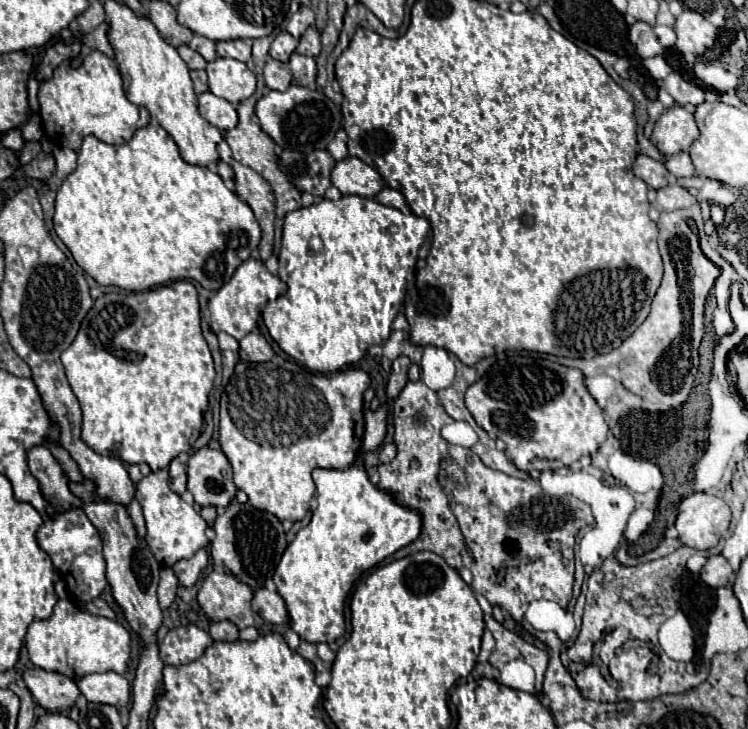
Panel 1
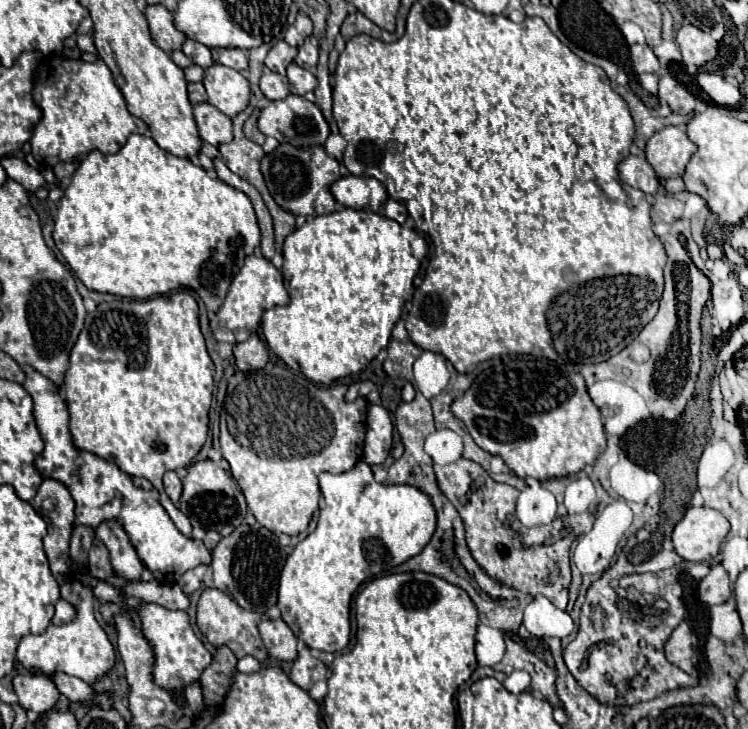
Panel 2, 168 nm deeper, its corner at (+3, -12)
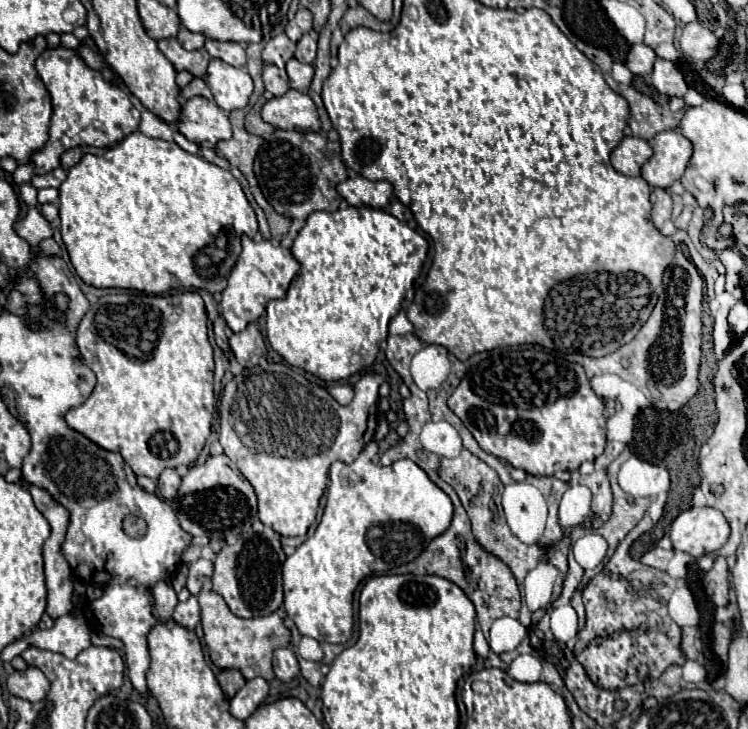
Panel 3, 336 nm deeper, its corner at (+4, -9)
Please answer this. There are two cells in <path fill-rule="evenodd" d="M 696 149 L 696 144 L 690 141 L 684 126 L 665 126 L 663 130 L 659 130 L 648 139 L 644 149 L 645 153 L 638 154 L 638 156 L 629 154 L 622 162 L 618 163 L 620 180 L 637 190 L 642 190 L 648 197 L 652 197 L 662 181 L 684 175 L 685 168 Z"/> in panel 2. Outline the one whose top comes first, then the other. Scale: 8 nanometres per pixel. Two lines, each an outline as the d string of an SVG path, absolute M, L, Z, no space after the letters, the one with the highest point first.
M671 125L652 135L644 150L646 160L662 182L683 176L696 149L696 144L690 141L684 126Z
M645 153L638 154L638 156L629 154L618 163L618 174L622 182L637 188L637 190L642 190L648 197L652 197L661 184L656 171L646 160Z

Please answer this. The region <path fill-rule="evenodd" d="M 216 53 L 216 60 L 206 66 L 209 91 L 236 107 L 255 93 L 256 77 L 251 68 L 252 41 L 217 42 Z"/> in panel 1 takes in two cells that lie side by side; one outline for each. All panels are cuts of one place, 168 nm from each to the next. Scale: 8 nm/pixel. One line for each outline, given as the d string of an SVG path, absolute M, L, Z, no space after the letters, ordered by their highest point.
M237 39L217 42L216 53L220 58L234 58L251 66L252 41L250 39Z
M217 57L208 62L206 74L209 91L234 107L255 93L256 77L251 66L234 58Z

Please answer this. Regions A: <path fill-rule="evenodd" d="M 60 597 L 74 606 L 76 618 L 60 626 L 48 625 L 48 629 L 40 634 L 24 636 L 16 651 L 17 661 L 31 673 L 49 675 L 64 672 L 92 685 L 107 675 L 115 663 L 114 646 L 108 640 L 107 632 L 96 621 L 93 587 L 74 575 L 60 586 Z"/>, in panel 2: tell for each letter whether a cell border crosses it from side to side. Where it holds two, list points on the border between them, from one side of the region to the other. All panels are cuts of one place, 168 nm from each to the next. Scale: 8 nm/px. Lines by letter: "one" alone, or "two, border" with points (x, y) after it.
A: one

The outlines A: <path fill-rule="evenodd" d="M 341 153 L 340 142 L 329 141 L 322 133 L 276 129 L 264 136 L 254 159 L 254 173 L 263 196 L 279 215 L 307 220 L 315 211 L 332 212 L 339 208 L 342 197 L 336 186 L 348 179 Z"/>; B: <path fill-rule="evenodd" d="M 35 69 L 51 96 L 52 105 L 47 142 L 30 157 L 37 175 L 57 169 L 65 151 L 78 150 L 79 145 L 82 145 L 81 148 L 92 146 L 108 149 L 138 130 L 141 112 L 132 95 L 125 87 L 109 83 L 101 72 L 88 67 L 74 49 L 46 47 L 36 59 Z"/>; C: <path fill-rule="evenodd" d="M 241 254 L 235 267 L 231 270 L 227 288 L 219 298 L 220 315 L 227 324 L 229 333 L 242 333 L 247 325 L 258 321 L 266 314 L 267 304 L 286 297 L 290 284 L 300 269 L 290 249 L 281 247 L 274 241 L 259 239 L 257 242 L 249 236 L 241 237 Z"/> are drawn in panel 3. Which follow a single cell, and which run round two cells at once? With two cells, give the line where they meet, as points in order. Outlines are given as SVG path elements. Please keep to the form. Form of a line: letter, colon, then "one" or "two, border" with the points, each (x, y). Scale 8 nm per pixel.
A: one
B: one
C: one

